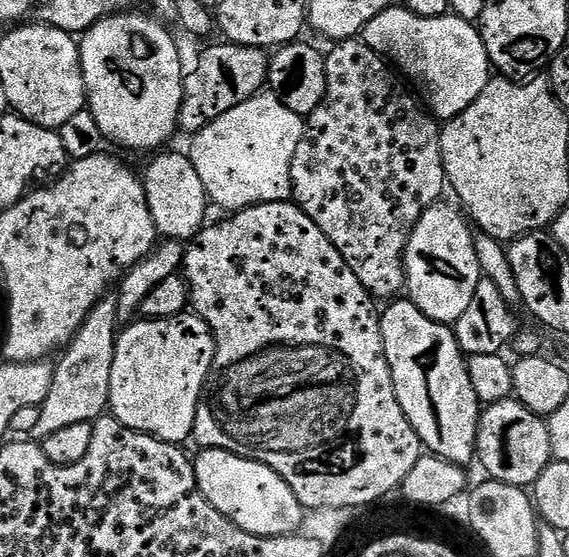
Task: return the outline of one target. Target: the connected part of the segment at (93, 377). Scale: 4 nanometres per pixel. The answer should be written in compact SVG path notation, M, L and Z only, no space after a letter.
M118 299L100 300L99 305L85 318L71 343L58 357L60 360L55 364L49 394L41 406L41 422L37 422L33 433L36 441L42 442L56 430L65 430L65 426L77 426L77 422L90 424L108 411L111 402L109 382L113 378L115 342L120 331Z

